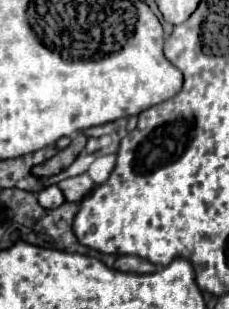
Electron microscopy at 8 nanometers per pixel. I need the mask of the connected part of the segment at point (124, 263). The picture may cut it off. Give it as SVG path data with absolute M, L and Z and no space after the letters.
M120 255L114 263L114 269L128 271L128 273L154 273L156 265L146 259L140 259L136 255Z

